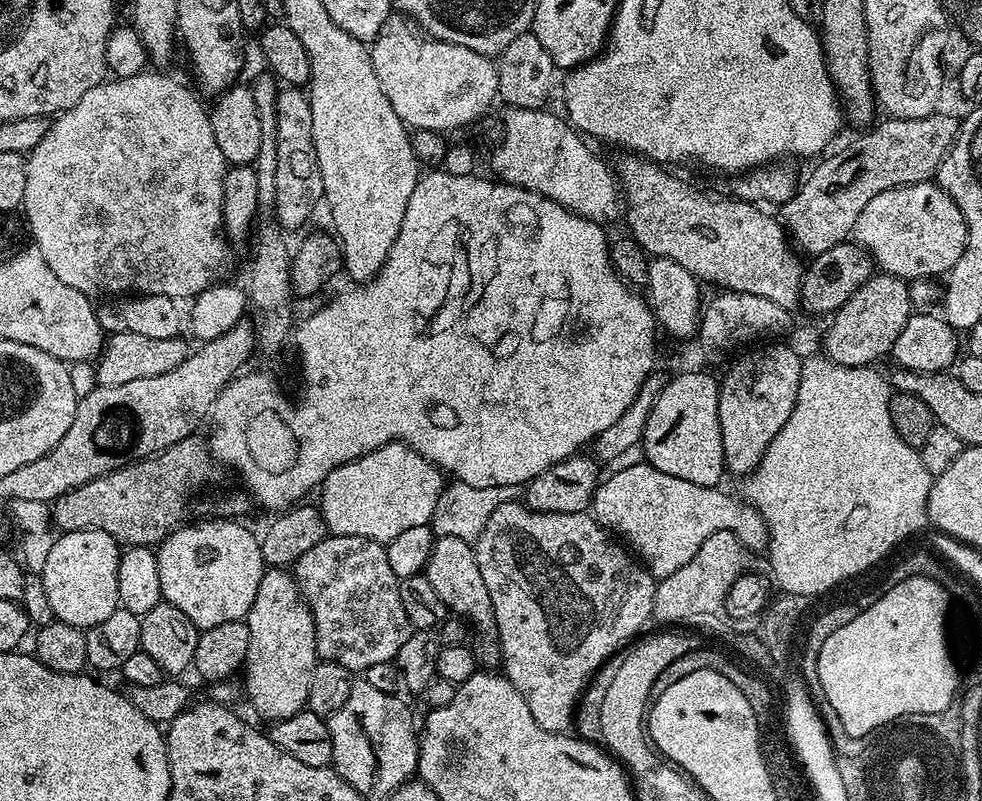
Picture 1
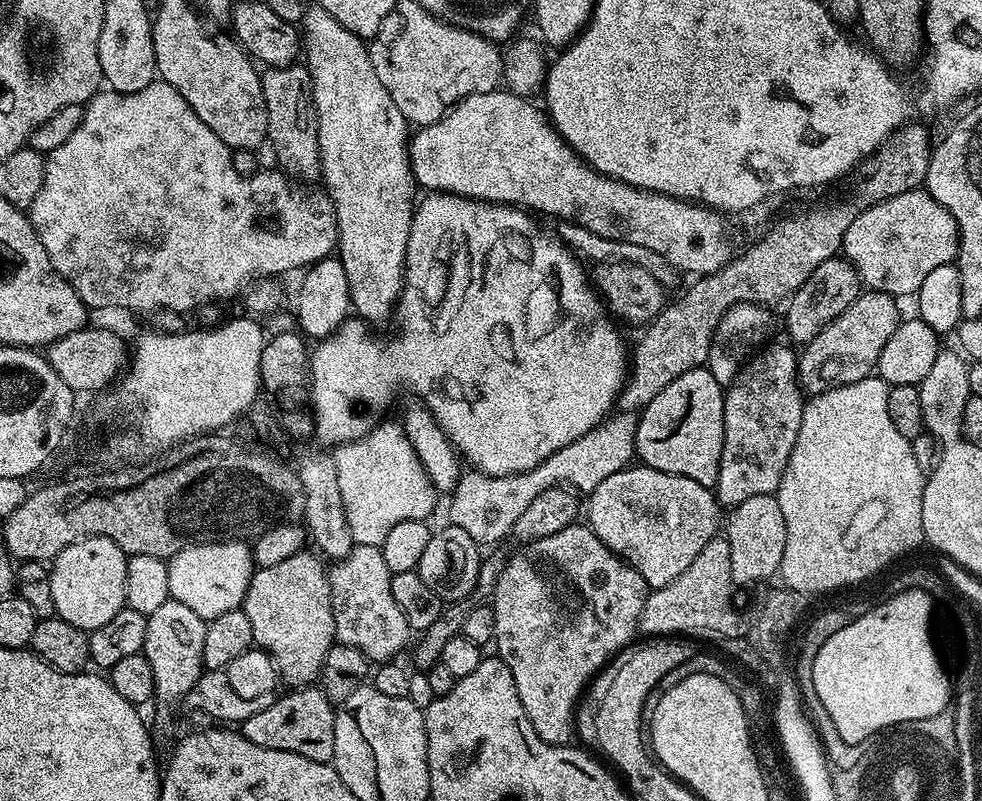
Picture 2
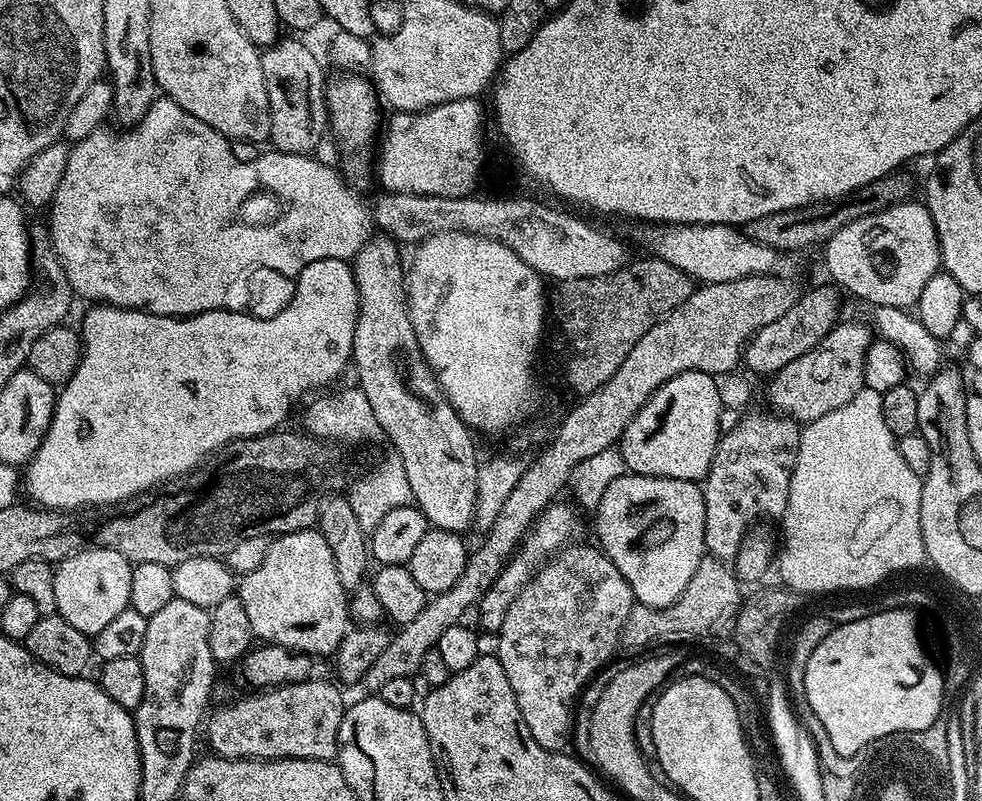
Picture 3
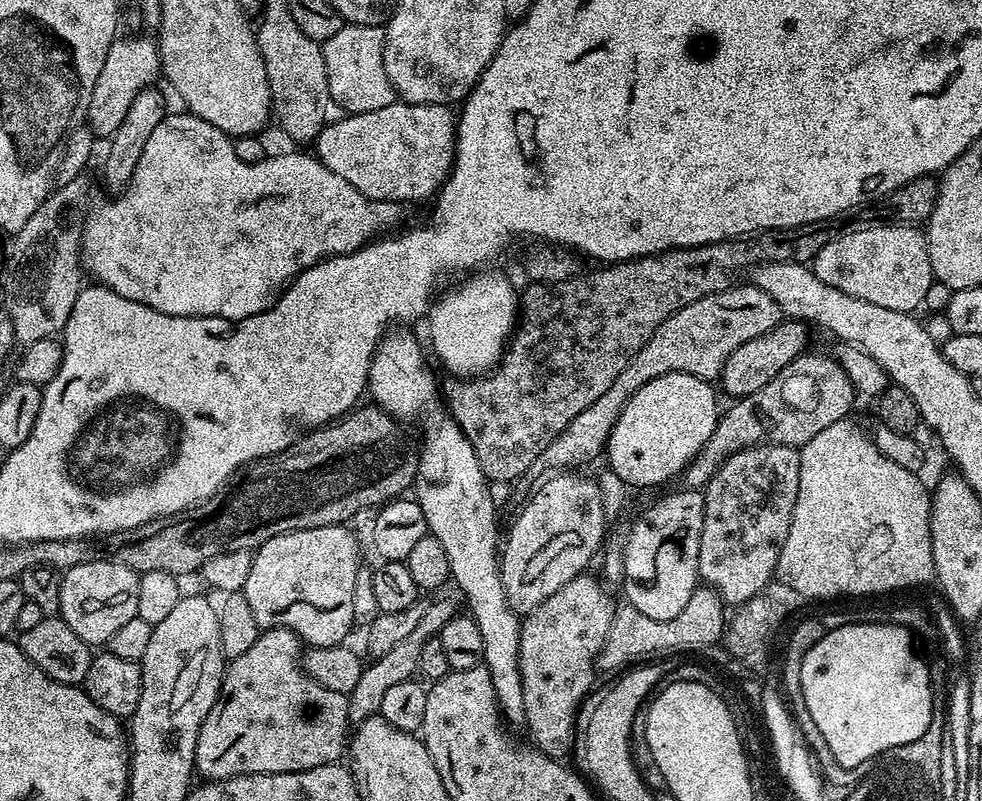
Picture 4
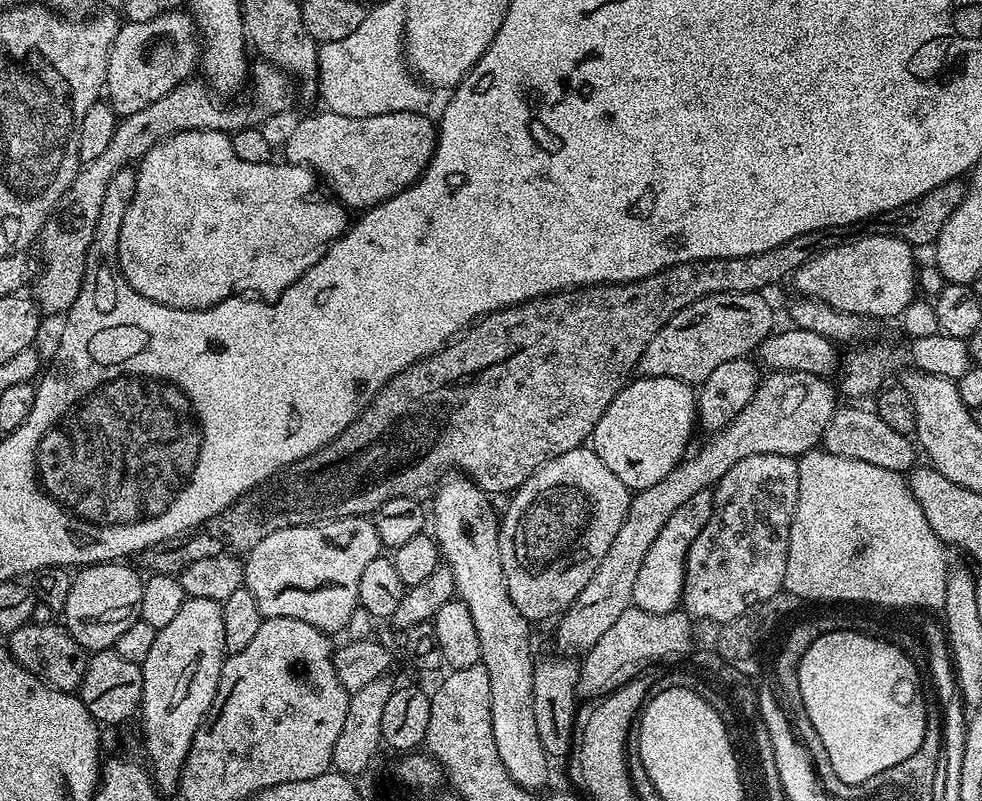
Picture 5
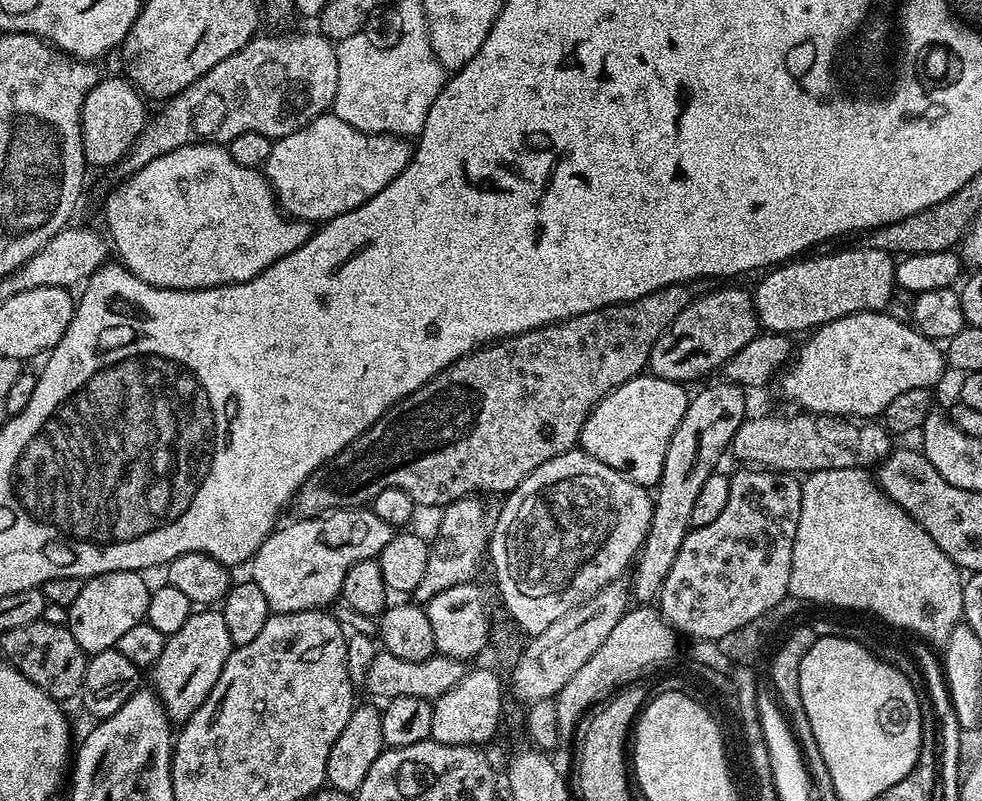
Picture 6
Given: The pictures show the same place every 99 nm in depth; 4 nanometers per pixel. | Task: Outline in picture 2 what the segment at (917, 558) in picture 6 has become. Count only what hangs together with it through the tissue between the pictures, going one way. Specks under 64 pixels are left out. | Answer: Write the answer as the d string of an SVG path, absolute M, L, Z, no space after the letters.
M873 374L853 384L829 388L826 392L815 393L805 403L802 414L802 426L798 430L798 438L794 442L794 450L788 459L782 480L775 490L776 501L782 510L782 518L786 518L786 554L782 554L782 562L778 573L783 587L795 591L826 591L828 585L842 584L844 581L859 580L868 575L872 569L879 568L890 556L917 551L925 543L922 528L922 496L926 473L918 466L914 458L912 441L902 438L898 430L894 430L894 422L890 422L890 413L886 411L886 398L889 385Z

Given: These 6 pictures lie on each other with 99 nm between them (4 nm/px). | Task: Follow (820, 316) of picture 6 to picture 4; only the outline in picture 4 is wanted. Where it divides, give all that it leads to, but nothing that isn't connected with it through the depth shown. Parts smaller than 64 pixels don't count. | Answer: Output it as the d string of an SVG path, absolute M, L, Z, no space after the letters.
M887 223L872 224L869 228L853 227L842 233L818 250L810 267L826 286L834 286L842 294L862 298L862 302L874 302L874 306L886 306L886 310L915 313L934 282L928 238L919 227Z

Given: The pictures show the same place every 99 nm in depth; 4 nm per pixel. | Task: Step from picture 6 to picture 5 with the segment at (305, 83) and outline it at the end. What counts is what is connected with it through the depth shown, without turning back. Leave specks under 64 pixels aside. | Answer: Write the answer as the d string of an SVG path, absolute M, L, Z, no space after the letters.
M257 59L250 68L252 97L245 104L223 104L220 101L223 99L217 98L203 79L189 78L170 94L166 94L166 98L150 102L146 110L138 110L138 114L123 117L117 123L114 138L110 140L110 146L106 146L105 153L81 163L80 173L74 178L70 190L66 190L56 211L44 223L44 231L38 237L38 249L40 248L44 255L44 269L41 272L39 269L31 285L31 299L35 300L45 313L64 314L74 302L74 298L78 298L78 290L84 277L86 254L90 250L98 214L101 213L102 202L106 197L106 186L119 171L133 162L143 160L144 155L158 142L179 132L214 130L231 134L243 128L263 125L263 120L280 116L291 106L292 88L288 84L291 84L290 77L283 70L268 60Z

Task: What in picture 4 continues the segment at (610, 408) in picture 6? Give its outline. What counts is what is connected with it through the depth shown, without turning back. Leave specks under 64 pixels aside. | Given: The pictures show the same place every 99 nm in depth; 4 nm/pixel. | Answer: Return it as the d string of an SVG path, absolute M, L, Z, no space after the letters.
M671 372L646 382L626 402L608 439L607 467L627 486L656 488L681 475L702 450L706 438L714 434L718 419L716 392L709 381L694 374Z

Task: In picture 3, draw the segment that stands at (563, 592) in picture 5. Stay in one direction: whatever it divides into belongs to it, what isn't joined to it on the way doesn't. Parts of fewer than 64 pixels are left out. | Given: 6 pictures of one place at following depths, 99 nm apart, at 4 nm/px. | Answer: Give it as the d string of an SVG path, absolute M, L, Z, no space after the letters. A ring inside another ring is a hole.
M553 502L544 509L536 518L536 523L528 530L519 548L513 552L507 567L501 569L496 580L486 590L486 594L480 600L478 613L480 612L479 627L491 634L499 633L502 622L506 618L506 610L522 594L522 590L532 580L532 577L560 551L561 548L571 545L577 539L576 531L580 528L580 520L576 517L577 509L571 503L560 504ZM572 508L573 509L572 509ZM576 511L576 512L575 512ZM576 536L576 537L575 537Z

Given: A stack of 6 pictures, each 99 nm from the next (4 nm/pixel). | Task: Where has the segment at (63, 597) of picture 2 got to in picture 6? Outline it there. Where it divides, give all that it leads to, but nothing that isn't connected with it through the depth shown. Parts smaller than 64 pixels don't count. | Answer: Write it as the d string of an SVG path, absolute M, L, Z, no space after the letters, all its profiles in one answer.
M107 572L101 576L89 576L84 580L82 590L78 590L78 598L68 608L67 627L70 634L74 634L74 642L82 646L85 654L105 652L107 648L115 648L118 638L130 630L130 626L141 623L147 617L148 603L152 597L150 584L144 581L145 577L138 572Z

